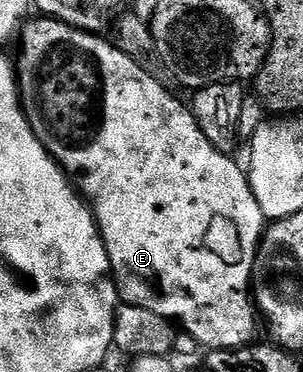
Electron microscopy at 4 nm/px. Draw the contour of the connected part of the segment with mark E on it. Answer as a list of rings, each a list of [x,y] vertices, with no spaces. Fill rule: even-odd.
[[[35,17],[24,26],[19,43],[19,59],[17,58],[17,78],[19,80],[19,96],[23,100],[23,108],[27,119],[31,122],[39,139],[47,146],[47,152],[59,162],[73,180],[78,192],[84,200],[89,201],[91,212],[95,215],[95,223],[99,226],[101,237],[105,241],[105,249],[109,253],[111,273],[115,277],[123,303],[137,305],[145,309],[153,309],[153,313],[166,315],[182,330],[187,331],[204,348],[246,347],[256,342],[255,319],[257,323],[257,303],[253,298],[253,276],[255,260],[259,258],[259,245],[263,241],[265,220],[261,213],[261,205],[257,205],[257,197],[251,192],[251,181],[246,170],[243,171],[231,160],[226,151],[219,151],[205,137],[195,120],[195,112],[186,102],[182,103],[170,90],[152,77],[133,57],[111,43],[102,34],[93,31],[82,31],[71,23],[62,23],[56,19]]]

